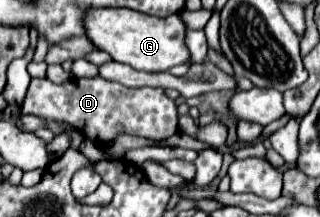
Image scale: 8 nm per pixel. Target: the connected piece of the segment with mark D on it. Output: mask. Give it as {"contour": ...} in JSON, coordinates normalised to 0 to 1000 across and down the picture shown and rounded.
{"contour":[[[100,359],[81,461],[69,479],[75,525],[113,525],[144,553],[194,553],[238,581],[256,618],[294,636],[300,664],[350,645],[369,608],[513,645],[556,608],[556,535],[544,461],[513,442],[500,406],[394,406],[363,378],[300,359],[231,359],[206,387],[169,387],[150,359]]]}

